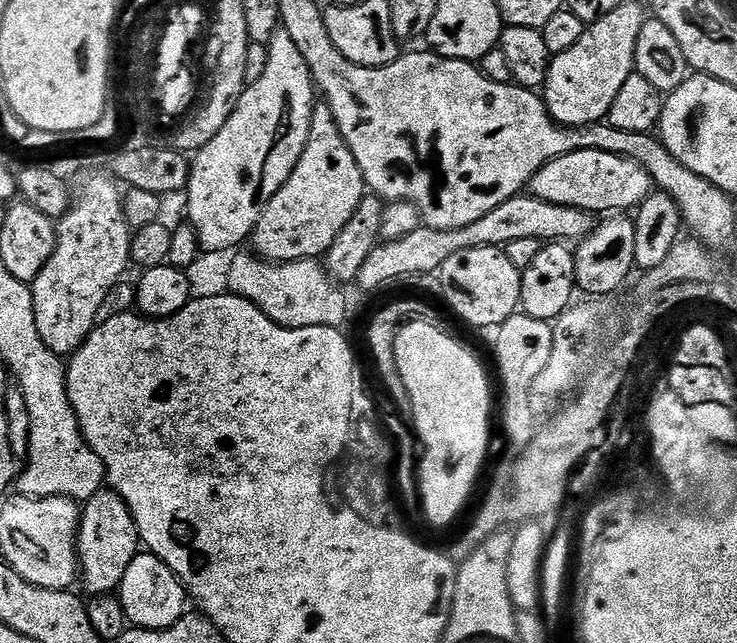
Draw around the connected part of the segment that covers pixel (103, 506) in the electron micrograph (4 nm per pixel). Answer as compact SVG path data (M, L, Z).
M102 490L83 501L80 514L80 531L76 533L78 580L89 597L115 593L126 574L126 566L134 562L141 551L140 535L128 504L118 493Z

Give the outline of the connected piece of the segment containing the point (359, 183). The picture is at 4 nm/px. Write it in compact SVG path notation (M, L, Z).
M317 103L298 166L286 178L282 190L270 198L252 231L250 244L256 247L253 248L255 255L273 262L323 257L334 246L334 238L342 234L342 226L358 210L358 202L362 202L365 194L364 175L338 130L334 114L327 104Z

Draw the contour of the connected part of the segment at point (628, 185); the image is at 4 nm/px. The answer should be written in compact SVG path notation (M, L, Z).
M578 150L554 158L532 176L530 185L531 195L542 198L542 202L554 202L554 206L574 206L593 214L628 210L624 208L636 210L653 191L652 175L642 165L626 156L602 150Z

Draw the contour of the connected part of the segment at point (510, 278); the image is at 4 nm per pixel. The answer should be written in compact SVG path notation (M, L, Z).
M474 246L450 254L438 273L440 284L444 287L445 302L466 323L489 330L498 328L519 311L522 276L523 273L512 264L505 249L490 246Z

